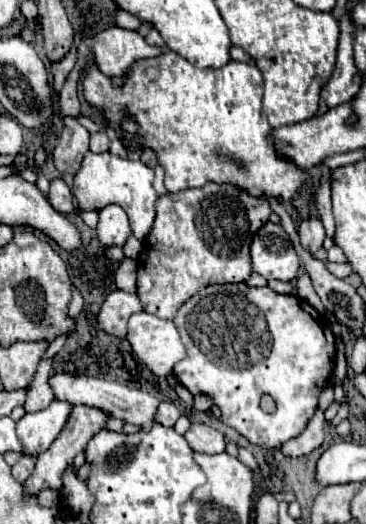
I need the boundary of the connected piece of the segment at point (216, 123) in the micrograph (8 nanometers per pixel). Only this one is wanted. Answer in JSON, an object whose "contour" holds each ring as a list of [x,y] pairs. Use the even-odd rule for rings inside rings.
{"contour":[[[173,50],[163,52],[157,58],[137,60],[123,78],[121,88],[113,88],[111,80],[99,72],[93,64],[83,76],[83,92],[89,104],[99,112],[105,112],[107,124],[119,130],[121,120],[127,112],[133,120],[139,122],[139,144],[153,148],[159,156],[159,164],[165,168],[165,188],[169,192],[179,192],[185,188],[199,188],[207,182],[233,184],[251,196],[275,196],[289,200],[297,196],[305,186],[309,186],[307,172],[277,156],[275,146],[269,138],[269,122],[261,112],[263,98],[263,76],[257,66],[245,62],[229,62],[223,68],[197,68]]]}

